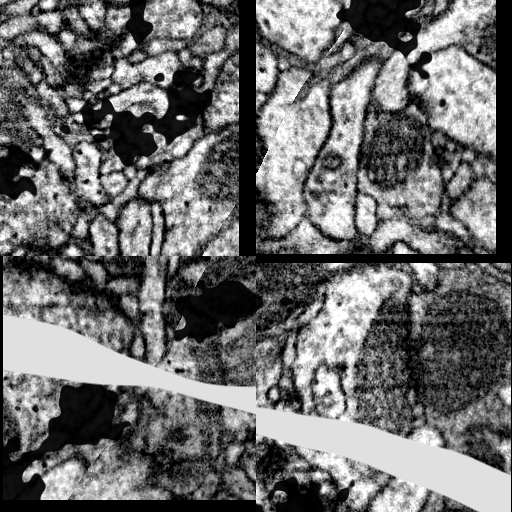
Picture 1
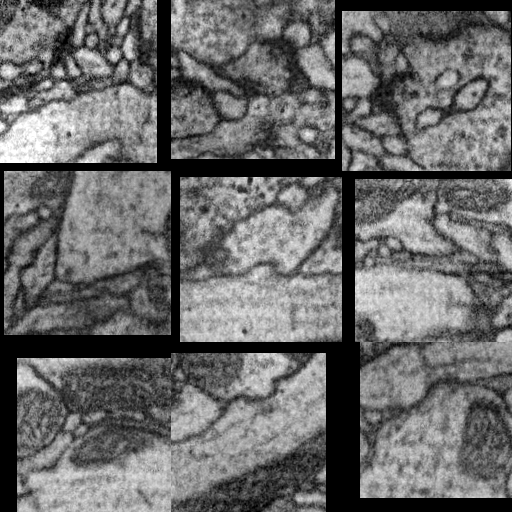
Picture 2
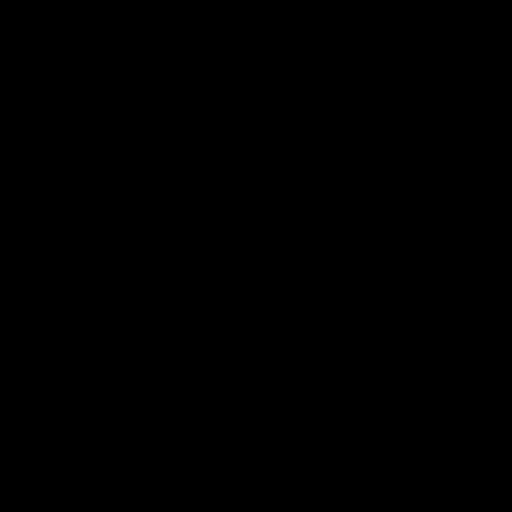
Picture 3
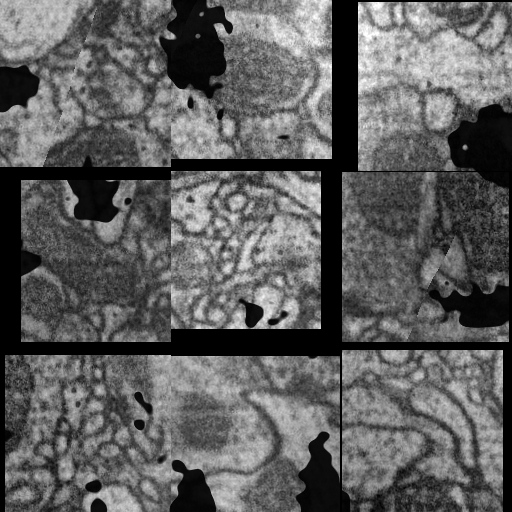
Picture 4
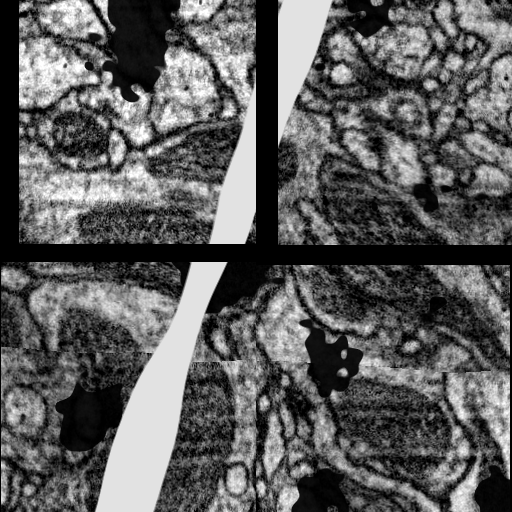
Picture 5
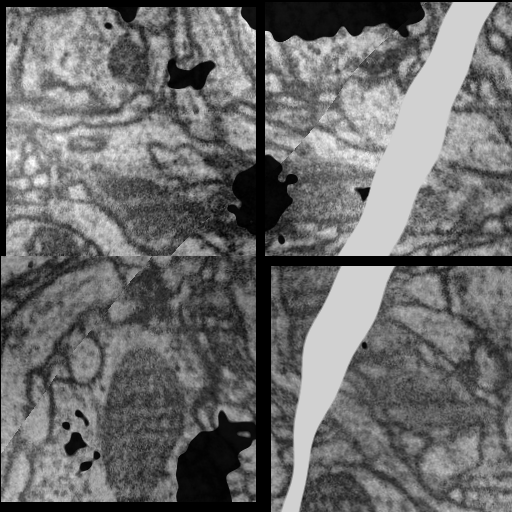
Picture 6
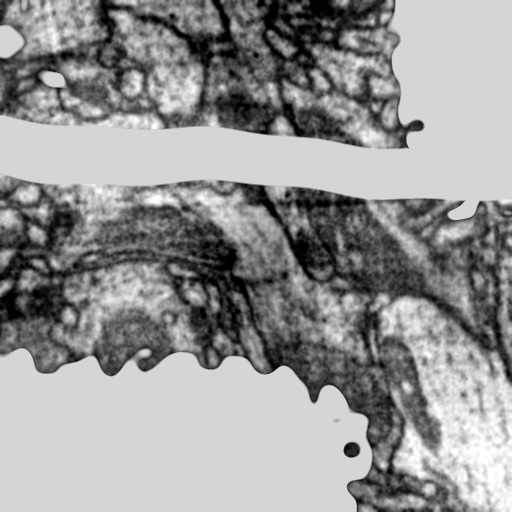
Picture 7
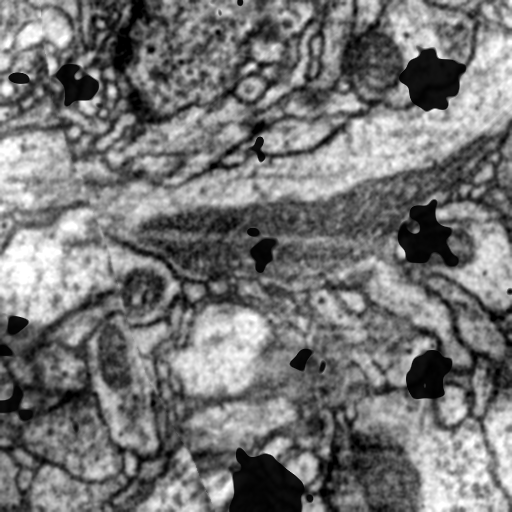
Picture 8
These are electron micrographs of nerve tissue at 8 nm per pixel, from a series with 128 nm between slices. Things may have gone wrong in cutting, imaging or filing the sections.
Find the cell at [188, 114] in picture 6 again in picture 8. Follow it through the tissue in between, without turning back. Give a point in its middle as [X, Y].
[336, 28]

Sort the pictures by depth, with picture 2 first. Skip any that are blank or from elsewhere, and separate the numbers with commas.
2, 8, 6, 7, 5, 4, 1

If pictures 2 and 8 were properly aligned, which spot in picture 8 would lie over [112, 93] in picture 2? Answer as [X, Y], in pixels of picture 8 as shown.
[94, 152]

